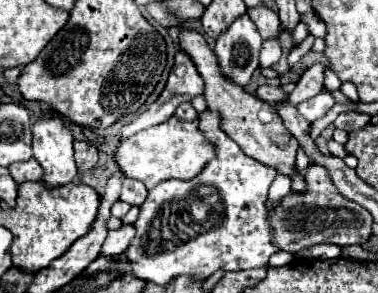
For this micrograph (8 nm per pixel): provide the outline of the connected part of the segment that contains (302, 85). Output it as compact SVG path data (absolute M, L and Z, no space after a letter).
M315 62L307 74L301 76L301 80L297 82L295 90L291 94L287 94L287 98L283 102L277 102L275 106L299 106L299 102L303 100L309 100L311 96L317 96L321 90L323 90L323 64L321 62Z

